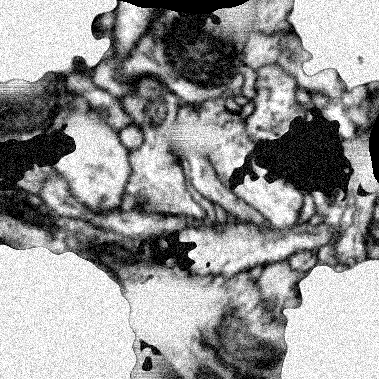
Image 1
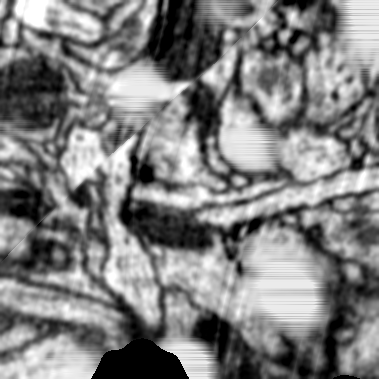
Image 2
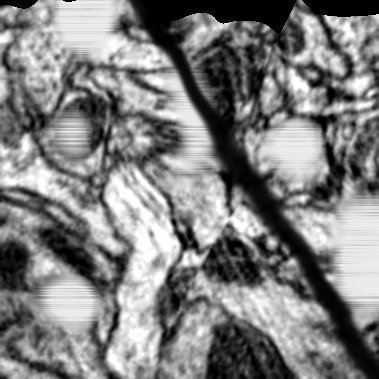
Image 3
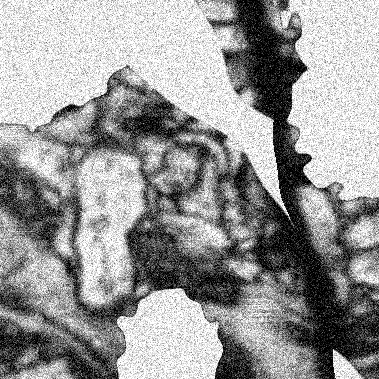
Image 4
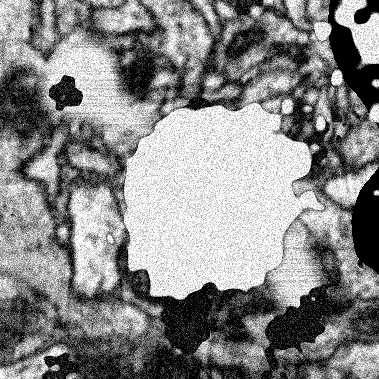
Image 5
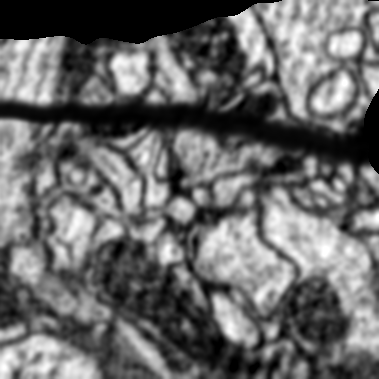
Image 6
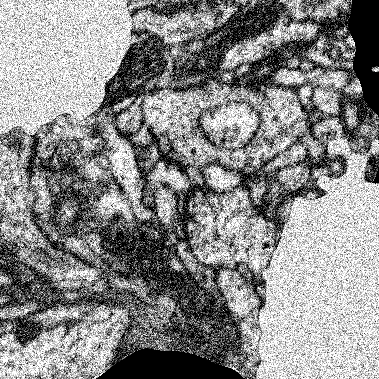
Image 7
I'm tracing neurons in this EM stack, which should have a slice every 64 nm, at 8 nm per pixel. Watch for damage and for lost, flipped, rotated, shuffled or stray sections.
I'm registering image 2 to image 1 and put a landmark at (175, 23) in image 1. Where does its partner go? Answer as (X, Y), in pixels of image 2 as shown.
(162, 27)

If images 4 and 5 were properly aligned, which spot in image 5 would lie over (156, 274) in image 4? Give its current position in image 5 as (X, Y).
(142, 282)

